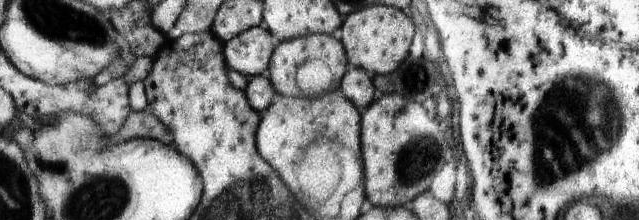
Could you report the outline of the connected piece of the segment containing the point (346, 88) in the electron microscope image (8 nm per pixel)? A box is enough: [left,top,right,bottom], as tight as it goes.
[340,67,379,115]

